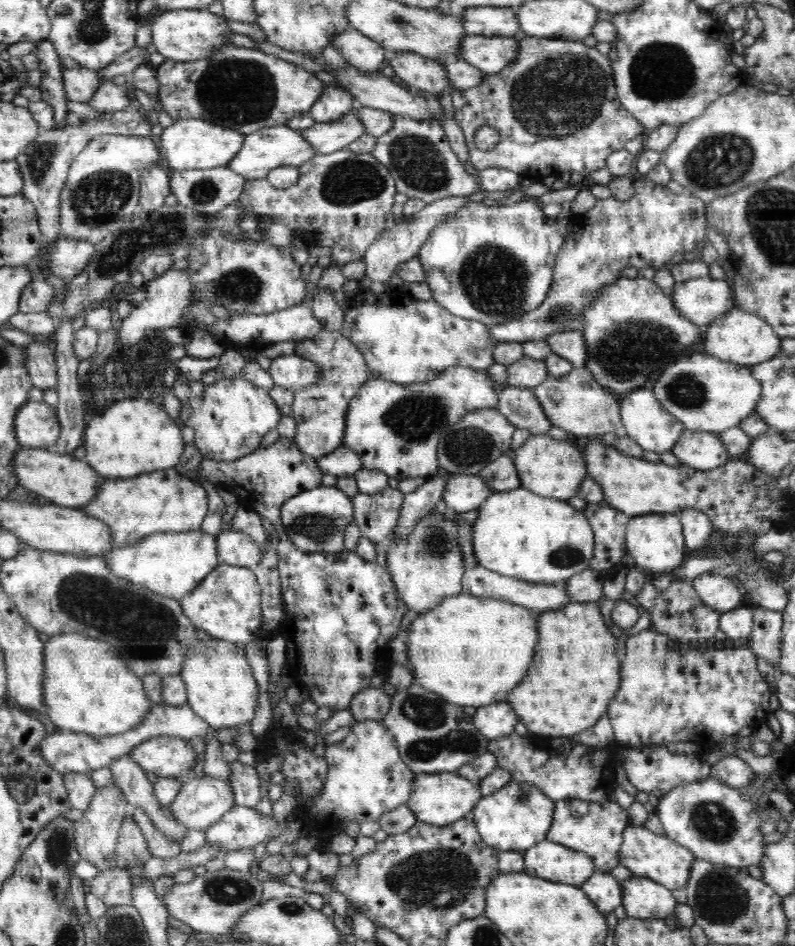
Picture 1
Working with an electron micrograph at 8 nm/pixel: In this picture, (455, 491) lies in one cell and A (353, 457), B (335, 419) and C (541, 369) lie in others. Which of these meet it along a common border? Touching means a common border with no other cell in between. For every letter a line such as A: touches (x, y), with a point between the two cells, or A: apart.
A: apart
B: apart
C: apart

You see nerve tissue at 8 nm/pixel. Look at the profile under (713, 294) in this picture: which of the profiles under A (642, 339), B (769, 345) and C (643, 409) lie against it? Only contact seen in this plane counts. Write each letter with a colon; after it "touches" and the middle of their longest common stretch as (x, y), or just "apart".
A: touches (681, 314)
B: touches (720, 315)
C: apart

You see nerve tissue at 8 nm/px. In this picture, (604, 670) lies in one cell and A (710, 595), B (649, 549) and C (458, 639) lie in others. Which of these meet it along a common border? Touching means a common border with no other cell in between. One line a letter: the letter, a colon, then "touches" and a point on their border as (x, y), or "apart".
A: apart
B: apart
C: touches (531, 659)

